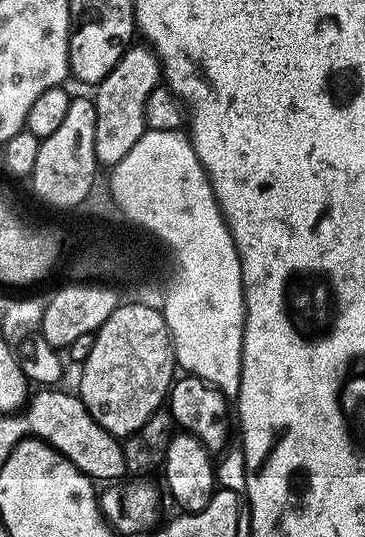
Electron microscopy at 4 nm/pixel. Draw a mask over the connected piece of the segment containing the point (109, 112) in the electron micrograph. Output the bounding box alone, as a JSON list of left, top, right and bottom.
[94,44,162,168]

